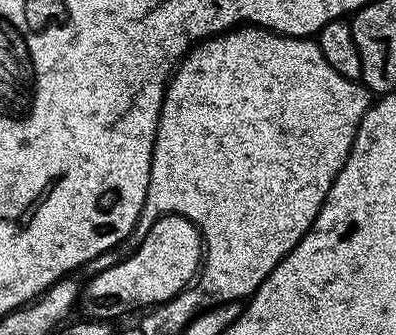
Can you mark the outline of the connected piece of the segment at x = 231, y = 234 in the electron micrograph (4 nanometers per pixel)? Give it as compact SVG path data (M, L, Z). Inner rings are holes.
M246 24L196 43L181 61L180 66L174 70L169 86L165 89L165 99L161 105L157 125L157 139L153 145L149 187L141 209L141 219L137 222L136 233L145 235L160 218L168 214L189 218L197 225L203 239L203 265L199 271L199 282L210 286L213 290L225 290L224 297L228 301L240 303L248 299L265 275L270 274L273 267L278 266L313 227L327 192L331 192L331 184L335 184L335 176L339 176L351 152L351 144L357 135L361 117L368 112L370 105L370 91L366 90L364 85L339 76L339 72L335 72L335 68L331 68L331 64L323 60L323 52L319 52L313 38L288 38L282 34L263 30L259 26Z

